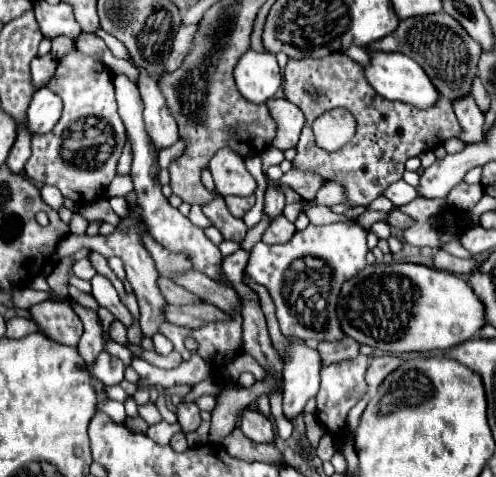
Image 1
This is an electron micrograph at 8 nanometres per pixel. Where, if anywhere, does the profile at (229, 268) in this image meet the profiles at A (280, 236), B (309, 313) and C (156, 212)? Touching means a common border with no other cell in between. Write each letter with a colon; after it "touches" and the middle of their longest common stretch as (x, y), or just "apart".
A: apart
B: touches (246, 263)
C: touches (222, 269)

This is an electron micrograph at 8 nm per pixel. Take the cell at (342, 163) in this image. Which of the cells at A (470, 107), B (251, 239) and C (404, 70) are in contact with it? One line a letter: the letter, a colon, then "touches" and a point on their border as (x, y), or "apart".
A: touches (457, 119)
B: apart
C: touches (392, 99)

